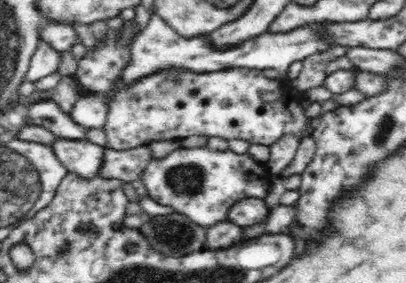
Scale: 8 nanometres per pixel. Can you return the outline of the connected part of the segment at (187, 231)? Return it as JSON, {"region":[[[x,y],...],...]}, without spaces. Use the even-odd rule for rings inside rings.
{"region":[[[180,213],[169,214],[163,219],[152,218],[139,230],[149,240],[153,250],[169,256],[186,256],[202,250],[206,242],[206,228],[198,226]]]}

